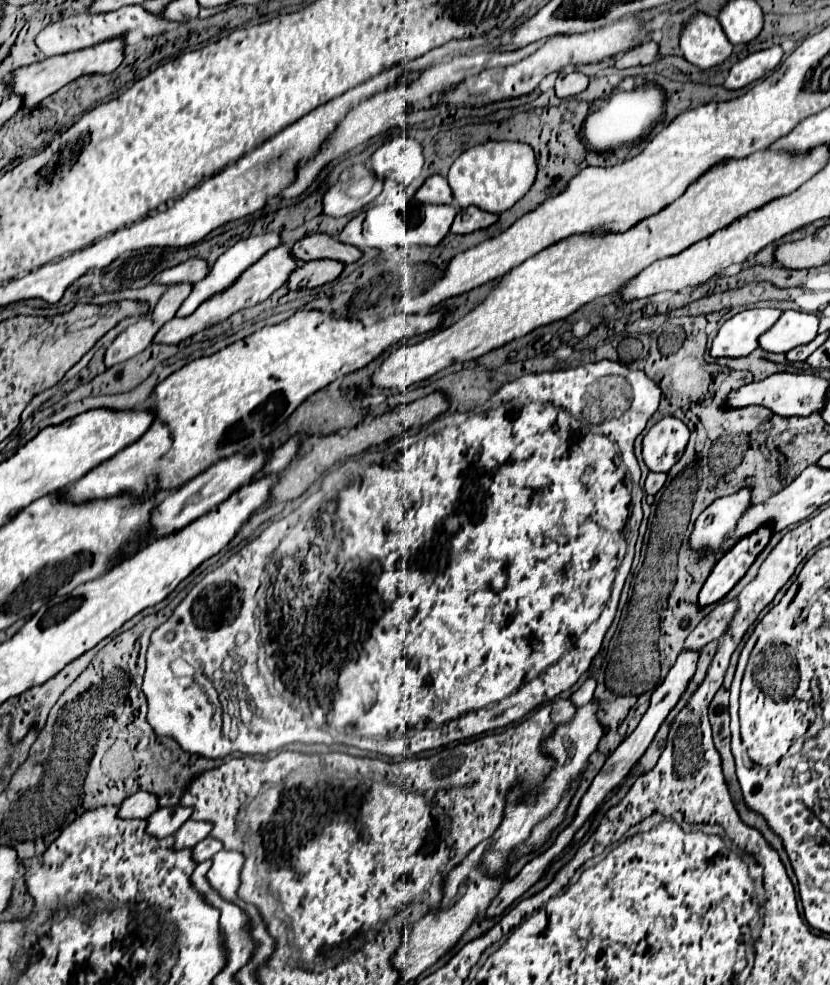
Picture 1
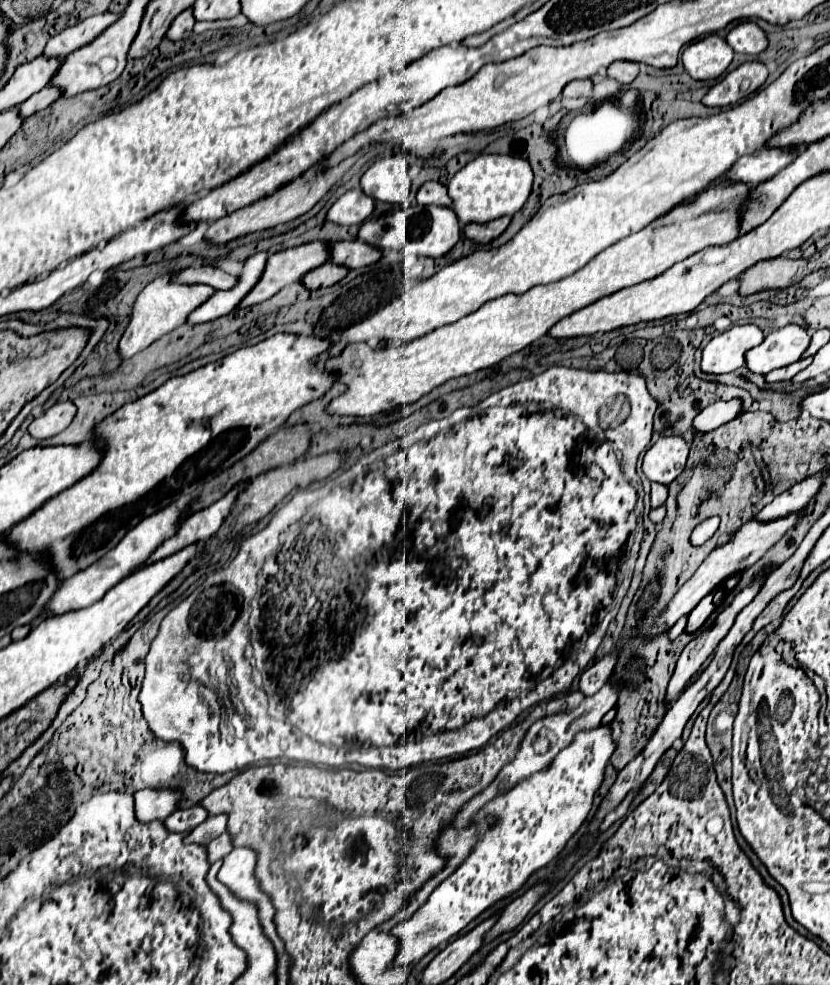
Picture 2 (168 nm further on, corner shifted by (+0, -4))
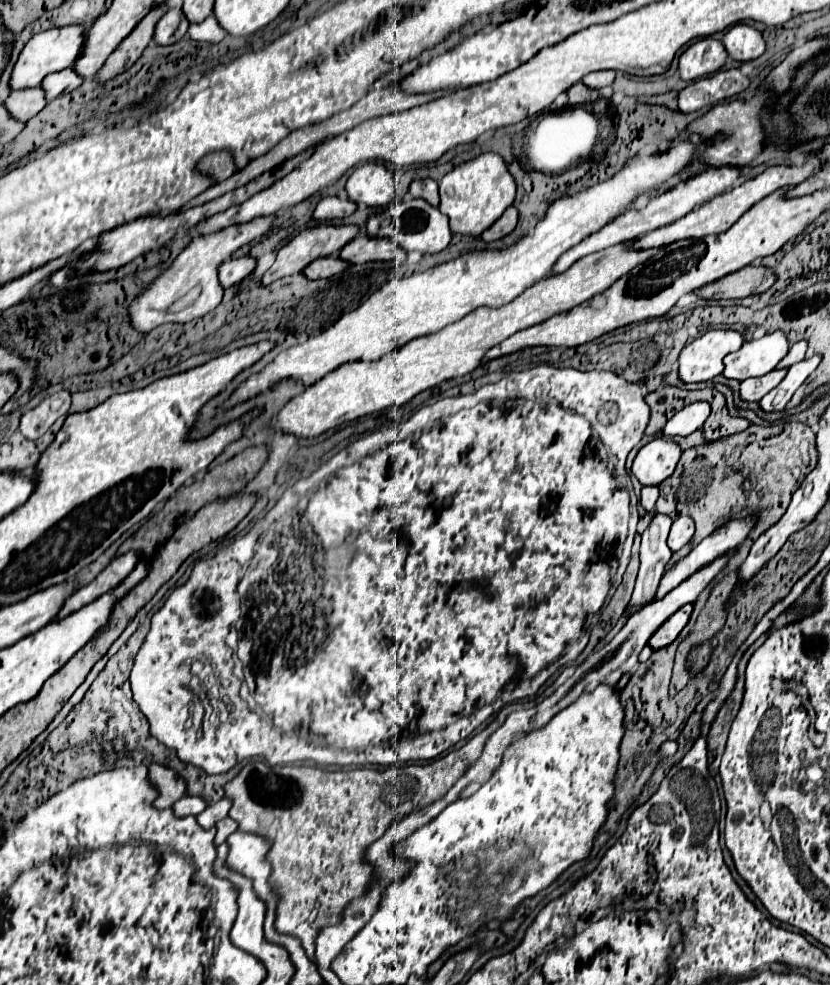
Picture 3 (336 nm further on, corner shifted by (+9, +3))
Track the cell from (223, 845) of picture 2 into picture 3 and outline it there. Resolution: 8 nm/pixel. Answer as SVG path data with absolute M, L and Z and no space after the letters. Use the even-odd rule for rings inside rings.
M226 817L226 819L218 821L218 823L216 823L216 837L214 837L214 845L224 843L224 841L226 841L226 837L228 837L230 833L234 833L236 829L238 829L238 823L236 823L236 821L232 821L230 817Z

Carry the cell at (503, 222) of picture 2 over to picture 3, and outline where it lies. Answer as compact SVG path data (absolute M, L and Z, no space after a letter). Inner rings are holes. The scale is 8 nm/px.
M514 207L506 209L506 213L494 221L494 225L490 225L490 229L486 229L486 233L480 235L482 241L496 241L496 239L502 239L504 235L508 235L514 227L516 227L516 221L518 221L518 213Z

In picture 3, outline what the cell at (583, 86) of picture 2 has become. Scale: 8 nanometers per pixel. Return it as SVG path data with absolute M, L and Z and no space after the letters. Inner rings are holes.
M574 85L568 89L568 97L570 97L570 105L582 105L588 101L596 101L598 99L598 91L596 89L586 89L586 85Z

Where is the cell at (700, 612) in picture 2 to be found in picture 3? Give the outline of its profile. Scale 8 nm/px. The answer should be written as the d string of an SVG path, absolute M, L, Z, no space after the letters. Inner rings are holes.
M688 603L688 605L684 605L684 607L680 607L656 633L654 633L654 637L648 641L650 643L650 647L656 651L656 649L660 649L660 647L666 647L666 645L670 645L676 637L678 637L678 633L686 627L686 623L690 621L690 615L692 615L692 609L694 609L694 605L692 603Z

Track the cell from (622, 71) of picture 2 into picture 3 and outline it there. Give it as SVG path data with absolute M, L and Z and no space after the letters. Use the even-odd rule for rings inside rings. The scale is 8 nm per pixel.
M604 69L604 71L594 71L594 73L588 73L582 83L592 87L592 89L602 89L606 85L612 85L616 79L616 73L612 69Z

